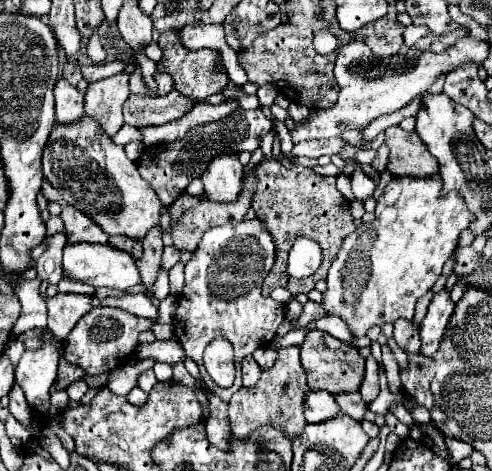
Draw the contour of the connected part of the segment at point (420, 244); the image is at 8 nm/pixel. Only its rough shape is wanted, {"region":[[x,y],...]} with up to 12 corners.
{"region":[[393,178],[321,306],[355,338],[411,320],[475,220],[441,178]]}

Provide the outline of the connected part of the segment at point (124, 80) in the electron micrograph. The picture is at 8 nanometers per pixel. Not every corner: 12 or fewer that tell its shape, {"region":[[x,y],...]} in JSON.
{"region":[[131,74],[91,82],[83,114],[115,136]]}

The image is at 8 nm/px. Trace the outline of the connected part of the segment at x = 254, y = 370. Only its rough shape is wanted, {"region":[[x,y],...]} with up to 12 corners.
{"region":[[247,356],[241,364],[243,386],[255,386],[261,368]]}

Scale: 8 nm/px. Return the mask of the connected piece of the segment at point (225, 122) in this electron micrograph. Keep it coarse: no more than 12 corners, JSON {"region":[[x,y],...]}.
{"region":[[237,108],[139,156],[171,206],[219,152],[255,152],[273,124]]}

